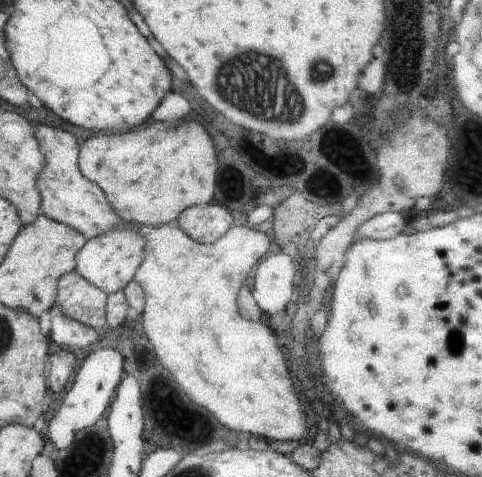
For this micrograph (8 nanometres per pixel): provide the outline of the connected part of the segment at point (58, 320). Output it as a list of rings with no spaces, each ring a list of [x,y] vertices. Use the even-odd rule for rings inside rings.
[[[57,303],[48,312],[51,322],[48,337],[54,340],[58,346],[66,346],[70,351],[84,350],[98,340],[99,331],[62,314]]]

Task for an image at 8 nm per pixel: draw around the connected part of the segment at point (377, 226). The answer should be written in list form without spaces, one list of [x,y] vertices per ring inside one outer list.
[[[385,212],[367,220],[358,228],[355,236],[360,238],[389,239],[407,232],[409,226],[403,213]]]

